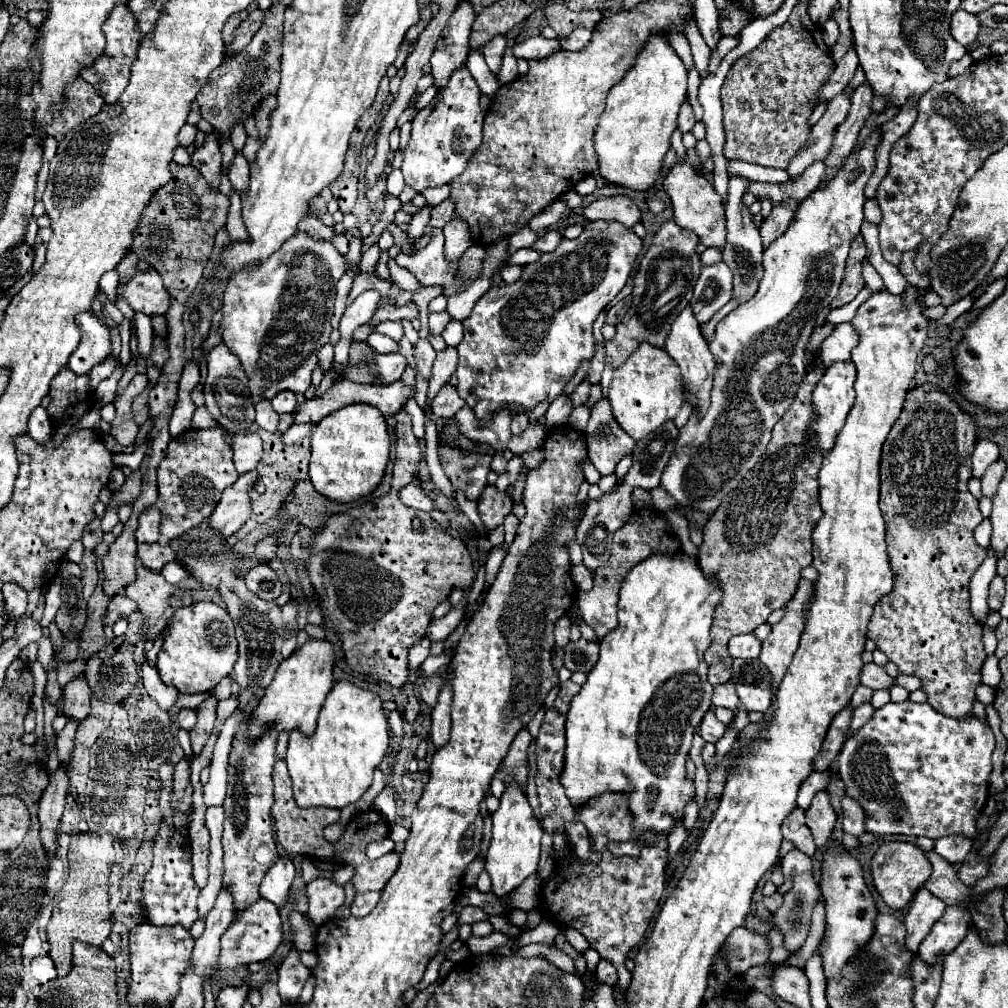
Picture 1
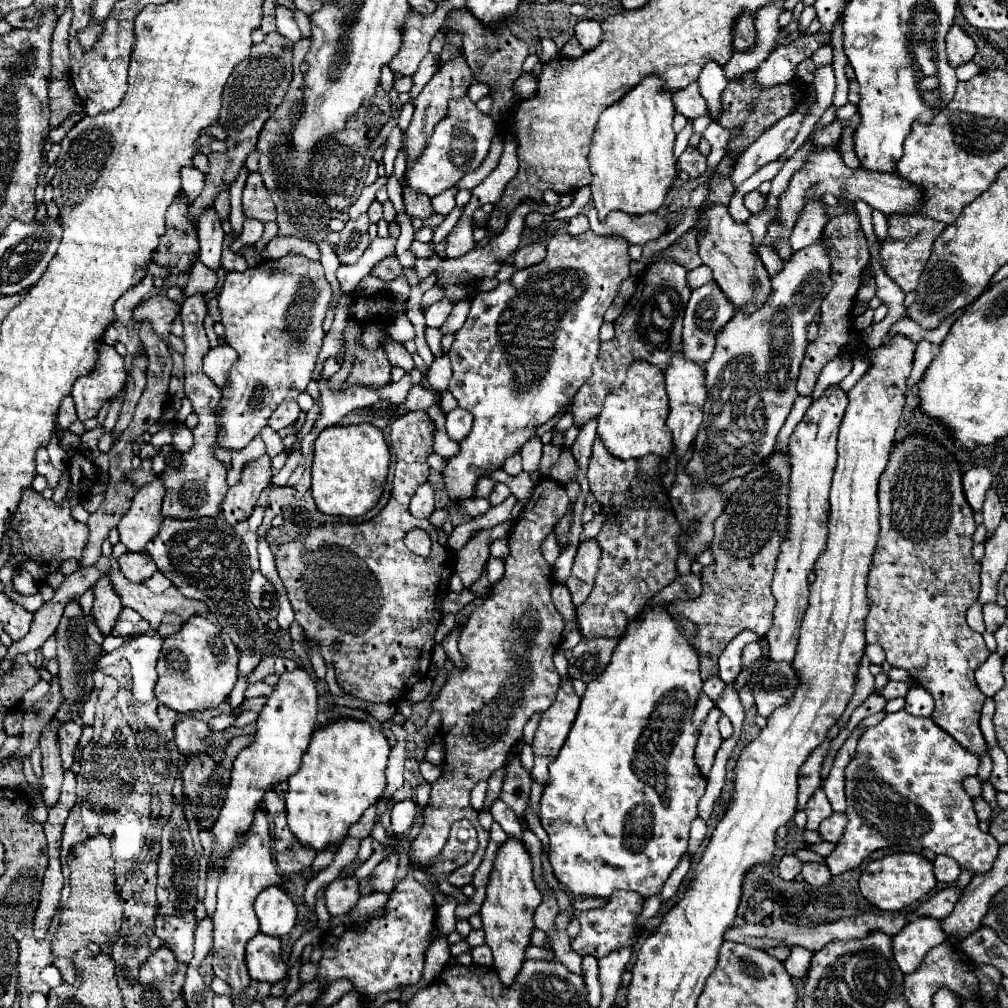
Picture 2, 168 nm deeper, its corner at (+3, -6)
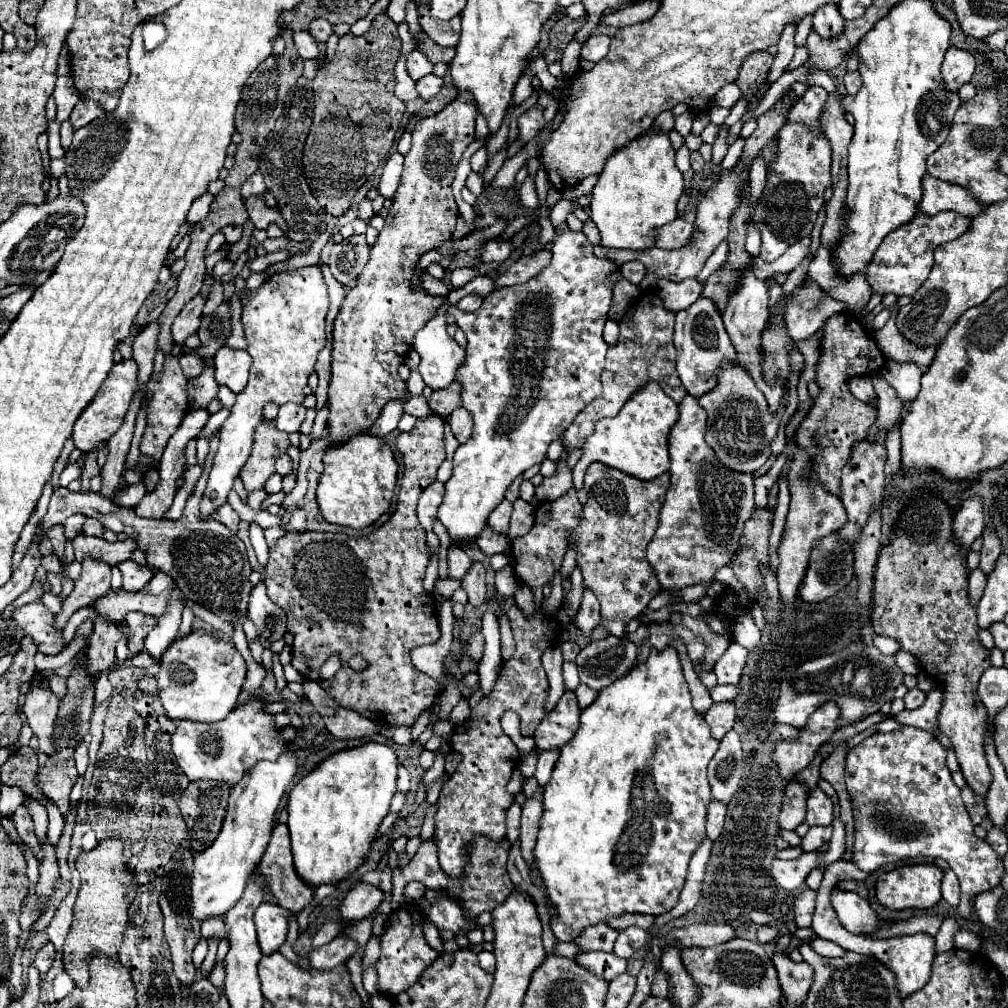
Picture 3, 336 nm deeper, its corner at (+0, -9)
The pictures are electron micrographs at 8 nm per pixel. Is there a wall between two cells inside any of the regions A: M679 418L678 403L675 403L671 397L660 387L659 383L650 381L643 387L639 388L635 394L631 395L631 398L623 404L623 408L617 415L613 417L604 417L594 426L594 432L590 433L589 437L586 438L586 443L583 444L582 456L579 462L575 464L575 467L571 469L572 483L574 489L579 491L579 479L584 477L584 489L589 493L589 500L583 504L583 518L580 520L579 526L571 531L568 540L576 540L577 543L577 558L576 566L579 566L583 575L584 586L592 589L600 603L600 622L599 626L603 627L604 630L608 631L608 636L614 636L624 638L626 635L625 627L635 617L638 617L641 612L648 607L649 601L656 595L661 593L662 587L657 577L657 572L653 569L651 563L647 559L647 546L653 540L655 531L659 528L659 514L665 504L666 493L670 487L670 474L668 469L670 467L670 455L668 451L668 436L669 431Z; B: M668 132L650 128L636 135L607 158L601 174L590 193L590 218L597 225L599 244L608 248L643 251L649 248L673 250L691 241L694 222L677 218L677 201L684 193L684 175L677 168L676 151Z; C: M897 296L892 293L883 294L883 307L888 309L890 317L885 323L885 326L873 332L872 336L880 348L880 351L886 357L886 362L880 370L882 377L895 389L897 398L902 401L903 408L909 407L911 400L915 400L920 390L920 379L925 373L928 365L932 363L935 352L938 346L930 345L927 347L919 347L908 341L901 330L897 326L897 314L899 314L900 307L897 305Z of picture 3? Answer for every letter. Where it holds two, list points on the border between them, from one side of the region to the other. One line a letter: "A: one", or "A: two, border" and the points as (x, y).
A: two, border (667, 472), (649, 480), (642, 480), (600, 461), (593, 461), (586, 468), (584, 477)
B: two, border (676, 218), (660, 225), (654, 231), (654, 247)
C: two, border (886, 358), (893, 358), (897, 361), (913, 360), (925, 368)

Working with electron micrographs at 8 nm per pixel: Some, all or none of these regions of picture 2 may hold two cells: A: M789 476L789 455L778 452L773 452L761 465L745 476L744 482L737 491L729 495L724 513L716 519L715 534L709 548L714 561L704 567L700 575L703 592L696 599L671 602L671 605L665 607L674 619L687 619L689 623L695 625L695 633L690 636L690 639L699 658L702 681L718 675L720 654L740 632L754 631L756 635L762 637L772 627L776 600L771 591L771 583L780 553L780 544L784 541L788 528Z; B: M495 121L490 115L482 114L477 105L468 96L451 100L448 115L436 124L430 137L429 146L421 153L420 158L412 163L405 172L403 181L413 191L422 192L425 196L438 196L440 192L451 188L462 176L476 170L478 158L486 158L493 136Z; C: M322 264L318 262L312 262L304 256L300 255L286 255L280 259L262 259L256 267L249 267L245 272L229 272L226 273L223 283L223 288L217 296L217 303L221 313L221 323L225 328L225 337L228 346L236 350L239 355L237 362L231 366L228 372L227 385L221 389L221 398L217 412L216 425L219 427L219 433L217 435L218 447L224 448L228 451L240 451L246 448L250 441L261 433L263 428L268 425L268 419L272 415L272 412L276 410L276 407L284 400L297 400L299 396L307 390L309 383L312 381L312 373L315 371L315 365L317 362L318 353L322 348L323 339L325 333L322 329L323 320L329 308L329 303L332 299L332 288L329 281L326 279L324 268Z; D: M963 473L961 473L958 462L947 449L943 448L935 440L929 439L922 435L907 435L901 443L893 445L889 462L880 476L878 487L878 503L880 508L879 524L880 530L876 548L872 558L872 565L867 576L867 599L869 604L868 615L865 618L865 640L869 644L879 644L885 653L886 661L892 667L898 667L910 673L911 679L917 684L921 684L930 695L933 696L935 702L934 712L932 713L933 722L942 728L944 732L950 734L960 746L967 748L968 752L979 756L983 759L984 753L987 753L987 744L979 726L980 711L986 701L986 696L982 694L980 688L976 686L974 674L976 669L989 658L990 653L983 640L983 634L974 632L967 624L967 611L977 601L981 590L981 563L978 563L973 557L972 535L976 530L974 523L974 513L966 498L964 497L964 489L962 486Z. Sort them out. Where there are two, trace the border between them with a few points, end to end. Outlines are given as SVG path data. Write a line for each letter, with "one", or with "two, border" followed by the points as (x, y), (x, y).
A: one
B: one
C: one
D: one

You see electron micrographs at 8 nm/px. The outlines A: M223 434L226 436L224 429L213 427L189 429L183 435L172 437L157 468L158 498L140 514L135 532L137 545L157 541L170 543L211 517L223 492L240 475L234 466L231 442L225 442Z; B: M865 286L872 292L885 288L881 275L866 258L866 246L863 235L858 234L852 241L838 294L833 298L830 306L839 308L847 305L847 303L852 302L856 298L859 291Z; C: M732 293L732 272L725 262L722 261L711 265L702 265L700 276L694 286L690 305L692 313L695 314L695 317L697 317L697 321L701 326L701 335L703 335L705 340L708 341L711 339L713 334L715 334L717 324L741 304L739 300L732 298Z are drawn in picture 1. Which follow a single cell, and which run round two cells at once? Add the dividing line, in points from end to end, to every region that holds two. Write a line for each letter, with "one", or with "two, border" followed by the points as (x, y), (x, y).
A: two, border (155, 505), (160, 514), (160, 540)
B: two, border (865, 258), (861, 261), (861, 274), (865, 285)
C: two, border (732, 298), (716, 312), (700, 325)

